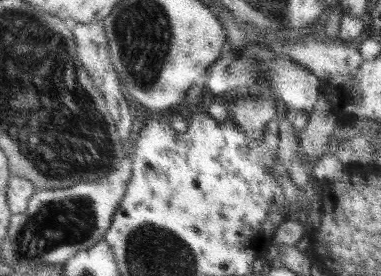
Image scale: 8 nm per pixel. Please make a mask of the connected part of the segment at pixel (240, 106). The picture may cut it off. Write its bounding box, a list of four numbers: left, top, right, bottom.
[229,96,281,140]

